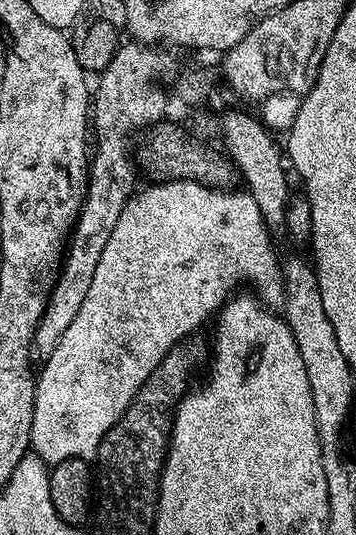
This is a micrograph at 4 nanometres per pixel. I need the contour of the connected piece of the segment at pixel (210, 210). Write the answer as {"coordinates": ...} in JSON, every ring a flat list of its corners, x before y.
{"coordinates":[[159,182,156,184,149,184,146,190,138,189,134,193,133,197,127,200,127,204,123,208,123,212,119,212,119,220,115,223,115,228,111,232,110,238,107,240,107,244,103,247,103,256,99,256,99,264,95,267,95,277,91,279,91,289,87,291,87,296,83,300,83,305,79,308,79,313,76,314,75,320,71,320,71,324,67,327,67,332,63,332,63,340,59,340,58,346,55,348,55,352,51,352,51,356,40,367,39,373,35,378,35,408,33,409,33,431,31,432,31,440,29,445,32,453,36,457,40,458,42,462,46,464,54,464,59,461,67,460,68,457,79,457,86,460,93,460,97,457,97,449,99,444,103,440,103,436,107,436,107,432,111,432,111,428,115,423,123,416,123,412,127,412,127,408,131,404,131,400,139,392,139,388,143,388,143,384,151,376,151,372,155,372,155,368,159,368,159,364,163,360,163,356,167,356,167,352,173,346,176,346,179,342,184,342,193,334,205,321,212,319,214,315,220,311,221,307,229,301,231,295,238,289,236,288,240,282,250,282,254,286,252,289,255,291,256,297,260,298,266,306,270,308,281,308,285,305,285,280,283,277,283,262,279,257,277,259,277,250,273,247,274,235,271,233,268,226,265,225,265,220,259,212,259,204,255,204,255,200,249,195,248,189,245,188,230,188,227,190,215,190,211,186,204,186,198,182]]}

